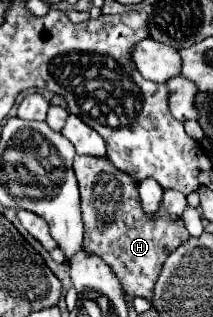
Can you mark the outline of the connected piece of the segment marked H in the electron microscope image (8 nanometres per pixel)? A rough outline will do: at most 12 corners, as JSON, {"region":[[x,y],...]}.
{"region":[[76,155],[84,249],[152,301],[190,237],[106,157]]}

